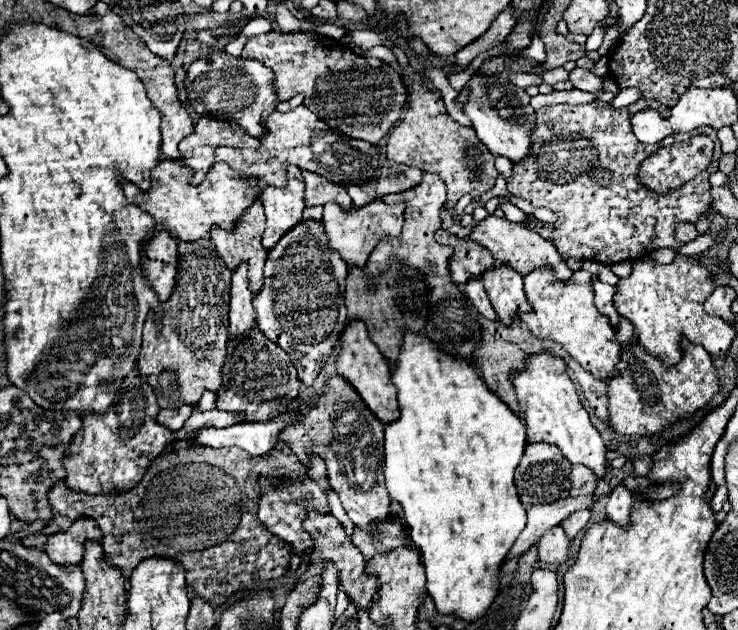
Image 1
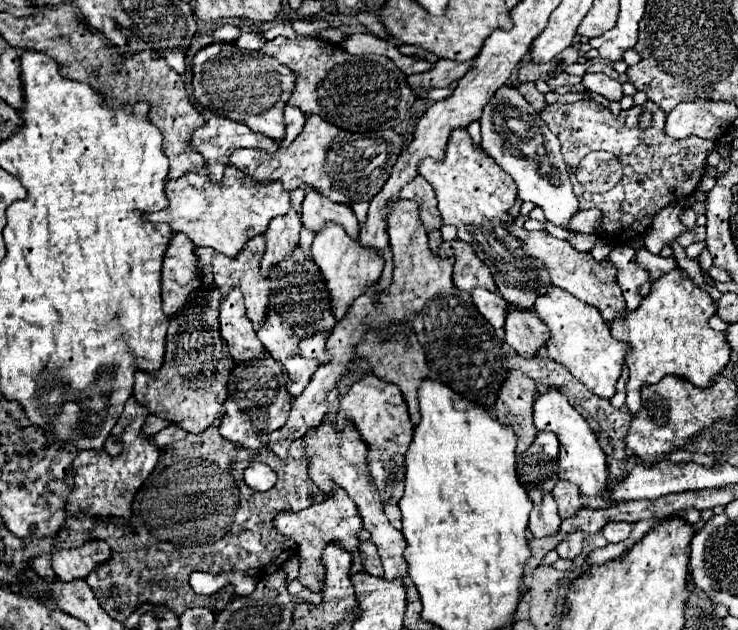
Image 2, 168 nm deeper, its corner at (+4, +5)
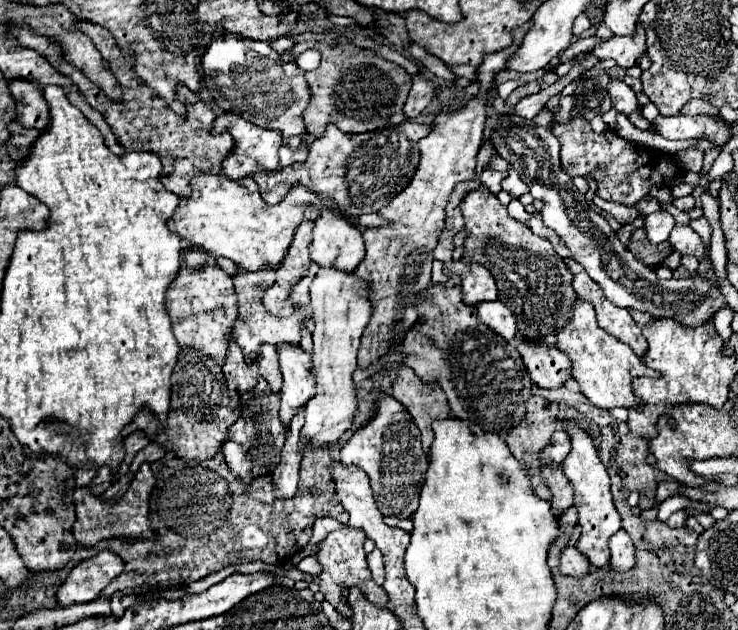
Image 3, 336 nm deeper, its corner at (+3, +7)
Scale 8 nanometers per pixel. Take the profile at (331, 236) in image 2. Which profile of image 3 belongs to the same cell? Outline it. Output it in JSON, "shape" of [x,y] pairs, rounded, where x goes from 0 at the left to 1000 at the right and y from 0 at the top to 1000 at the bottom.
{"shape":[[[431,429],[420,454],[420,486],[425,495],[428,521],[423,530],[425,562],[423,562],[423,594],[428,600],[428,629],[415,641],[415,673],[409,679],[409,695],[415,711],[453,708],[461,702],[463,689],[474,683],[480,670],[482,610],[477,603],[482,581],[482,562],[488,549],[488,533],[501,508],[504,483],[499,476],[499,454],[482,448],[477,435],[463,435],[461,429]]]}

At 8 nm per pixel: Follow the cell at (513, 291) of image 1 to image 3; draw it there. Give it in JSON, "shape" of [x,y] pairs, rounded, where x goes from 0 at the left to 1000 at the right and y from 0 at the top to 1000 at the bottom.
{"shape":[[[702,533],[702,559],[726,613],[762,616],[770,603],[775,603],[775,575],[753,549],[721,546]]]}

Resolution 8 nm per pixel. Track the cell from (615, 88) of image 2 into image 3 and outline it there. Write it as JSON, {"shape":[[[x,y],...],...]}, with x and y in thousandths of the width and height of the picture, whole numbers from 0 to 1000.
{"shape":[[[832,127],[827,133],[827,149],[832,149],[832,171],[837,178],[848,181],[848,184],[854,184],[854,181],[859,181],[859,178],[864,178],[870,171],[864,165],[864,159],[862,159],[859,143],[851,133],[840,130],[840,127]]]}

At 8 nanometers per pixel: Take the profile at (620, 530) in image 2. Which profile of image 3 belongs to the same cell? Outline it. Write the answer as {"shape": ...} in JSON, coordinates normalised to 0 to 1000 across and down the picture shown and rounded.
{"shape":[[[837,841],[827,854],[827,902],[835,908],[851,908],[862,895],[862,879],[848,841]]]}

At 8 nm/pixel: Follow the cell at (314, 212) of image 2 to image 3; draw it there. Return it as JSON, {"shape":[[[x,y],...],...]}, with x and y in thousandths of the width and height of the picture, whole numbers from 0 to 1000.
{"shape":[[[436,333],[425,352],[425,378],[420,387],[420,410],[434,425],[453,425],[480,432],[491,416],[496,397],[491,368],[472,352],[472,346]]]}

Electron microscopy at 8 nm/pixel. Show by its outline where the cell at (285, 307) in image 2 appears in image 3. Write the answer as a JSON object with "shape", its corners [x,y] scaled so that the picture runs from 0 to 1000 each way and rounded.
{"shape":[[[382,549],[377,568],[385,597],[379,619],[379,667],[390,683],[396,660],[415,644],[425,625],[423,568],[407,549]]]}

